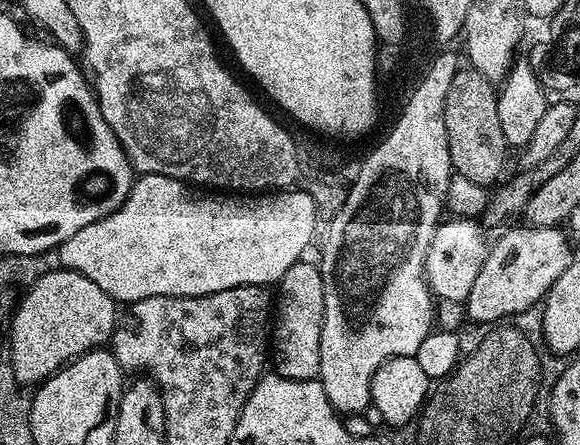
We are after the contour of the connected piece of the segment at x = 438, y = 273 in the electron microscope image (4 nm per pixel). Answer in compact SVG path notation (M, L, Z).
M448 218L437 226L424 267L424 277L428 279L428 287L435 297L440 299L441 296L458 306L465 303L470 292L474 290L474 282L477 281L489 252L490 240L484 237L483 231L485 229L472 218Z

